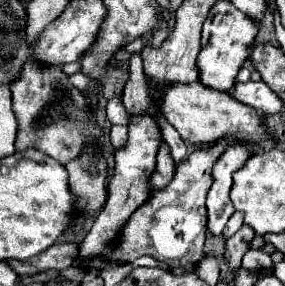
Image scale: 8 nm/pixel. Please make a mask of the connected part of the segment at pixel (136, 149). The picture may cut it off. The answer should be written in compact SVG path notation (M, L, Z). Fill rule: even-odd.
M135 115L129 123L129 141L123 149L115 151L115 175L109 183L109 197L105 203L105 209L97 215L91 231L87 237L79 243L79 257L105 257L111 241L119 235L125 221L131 217L131 213L141 207L149 197L149 177L155 171L155 155L161 141L159 125L149 115Z

